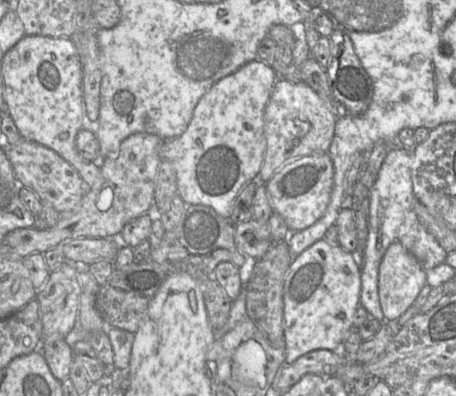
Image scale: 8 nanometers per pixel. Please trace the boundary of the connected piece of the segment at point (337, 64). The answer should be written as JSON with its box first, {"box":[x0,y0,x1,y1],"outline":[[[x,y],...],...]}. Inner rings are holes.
{"box":[326,29,373,116],"outline":[[[335,29],[330,35],[331,57],[326,68],[333,96],[343,111],[361,116],[373,99],[373,83],[358,58],[350,37]]]}

